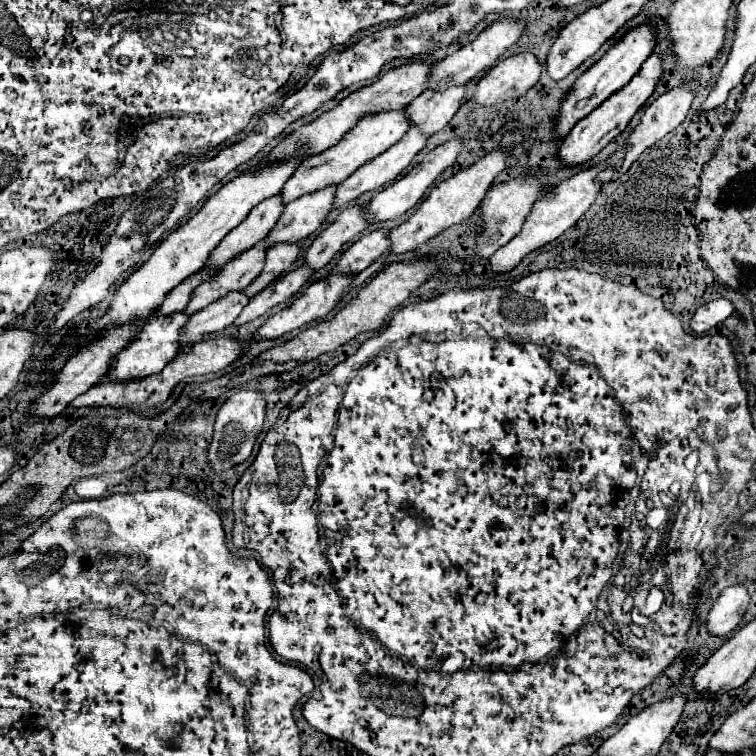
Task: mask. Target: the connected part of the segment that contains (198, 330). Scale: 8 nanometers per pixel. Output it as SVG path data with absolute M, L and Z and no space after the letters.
M231 291L229 295L209 303L205 309L193 313L189 317L185 331L181 333L181 349L187 347L189 343L201 341L203 335L217 333L227 325L231 325L241 315L247 303L249 297L243 291Z

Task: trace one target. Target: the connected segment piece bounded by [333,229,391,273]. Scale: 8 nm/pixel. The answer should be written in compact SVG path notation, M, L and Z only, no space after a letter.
M379 229L371 231L369 235L361 237L357 243L353 243L339 259L337 267L333 273L357 273L369 267L375 259L391 251L391 241L389 241L389 231Z

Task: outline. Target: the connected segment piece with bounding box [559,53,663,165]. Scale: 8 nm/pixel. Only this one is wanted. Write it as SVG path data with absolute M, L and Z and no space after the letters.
M651 53L651 57L641 65L637 75L633 75L633 79L625 87L621 87L619 91L609 95L597 109L593 109L587 117L583 117L571 129L571 133L561 143L559 157L567 165L577 165L577 163L583 163L583 161L589 161L591 157L595 157L609 141L613 141L621 131L625 131L625 127L629 125L629 121L637 113L637 109L653 95L653 91L661 79L663 79L663 59L659 53Z

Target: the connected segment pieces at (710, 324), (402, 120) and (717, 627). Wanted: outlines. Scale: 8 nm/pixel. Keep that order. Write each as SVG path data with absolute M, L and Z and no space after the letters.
M725 297L715 299L715 301L711 301L711 303L705 303L705 305L701 305L701 307L697 309L697 313L693 315L693 319L691 319L691 329L693 329L695 333L707 333L707 331L713 329L715 325L723 323L733 311L735 311L733 303L731 303L729 299L725 299Z
M399 109L399 111L379 111L379 113L371 113L371 115L363 115L353 129L349 129L343 139L329 147L327 151L319 153L319 155L313 155L309 159L305 159L301 163L301 167L291 175L291 179L285 183L281 195L285 199L285 203L305 195L305 193L311 193L311 191L317 191L329 183L343 183L349 175L353 175L361 165L365 165L367 161L371 161L373 157L381 155L383 151L387 151L391 145L395 145L405 133L407 129L411 127L411 121L405 113L405 109Z
M737 583L723 589L707 615L709 633L729 635L741 623L747 605L749 605L749 589L745 583Z

